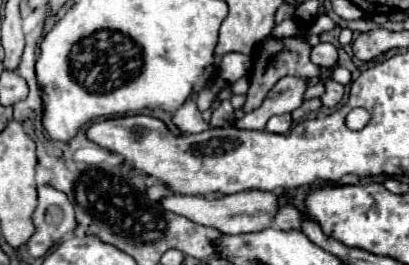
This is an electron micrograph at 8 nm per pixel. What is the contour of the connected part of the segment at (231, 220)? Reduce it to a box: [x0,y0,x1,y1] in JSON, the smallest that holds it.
[160,190,276,236]

